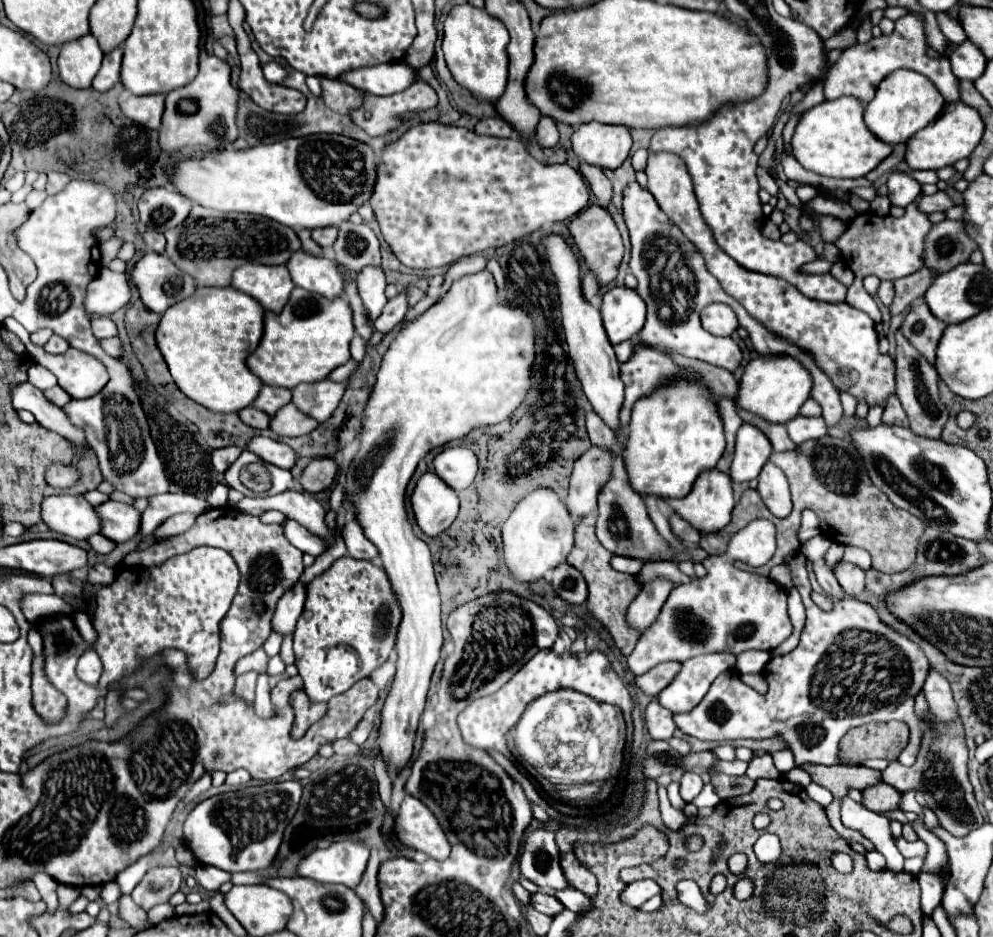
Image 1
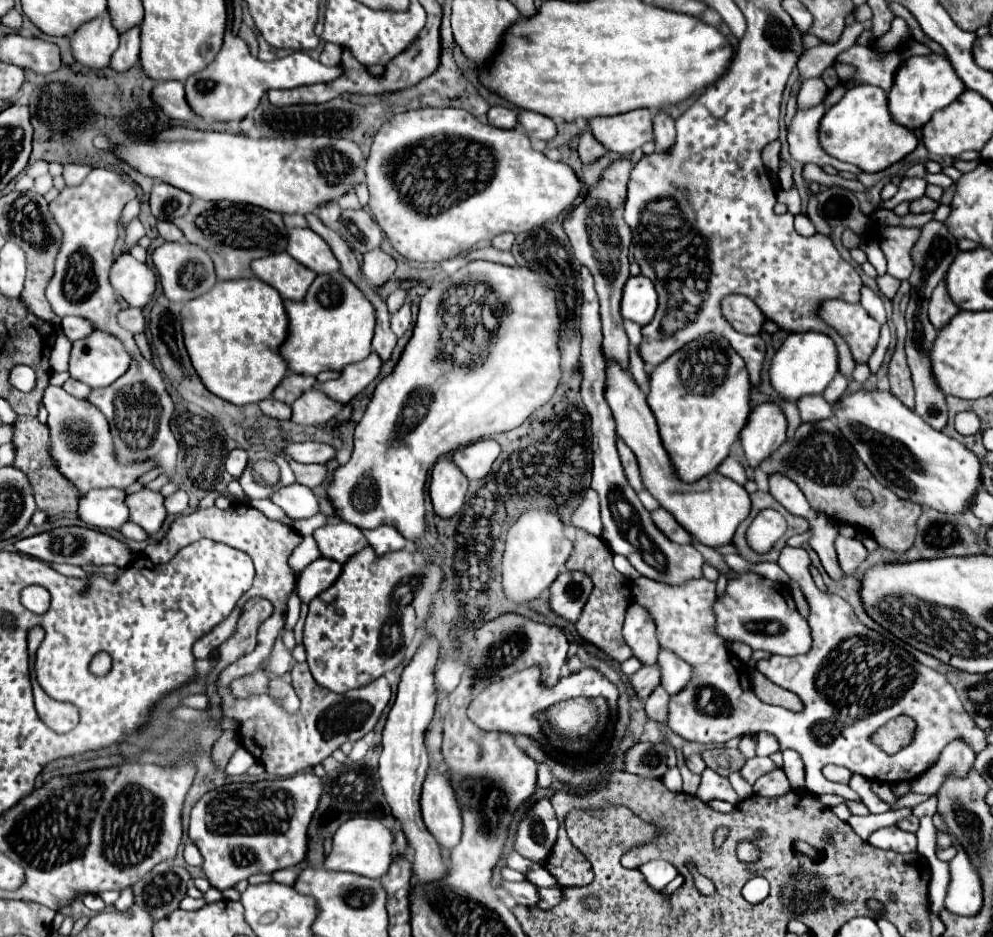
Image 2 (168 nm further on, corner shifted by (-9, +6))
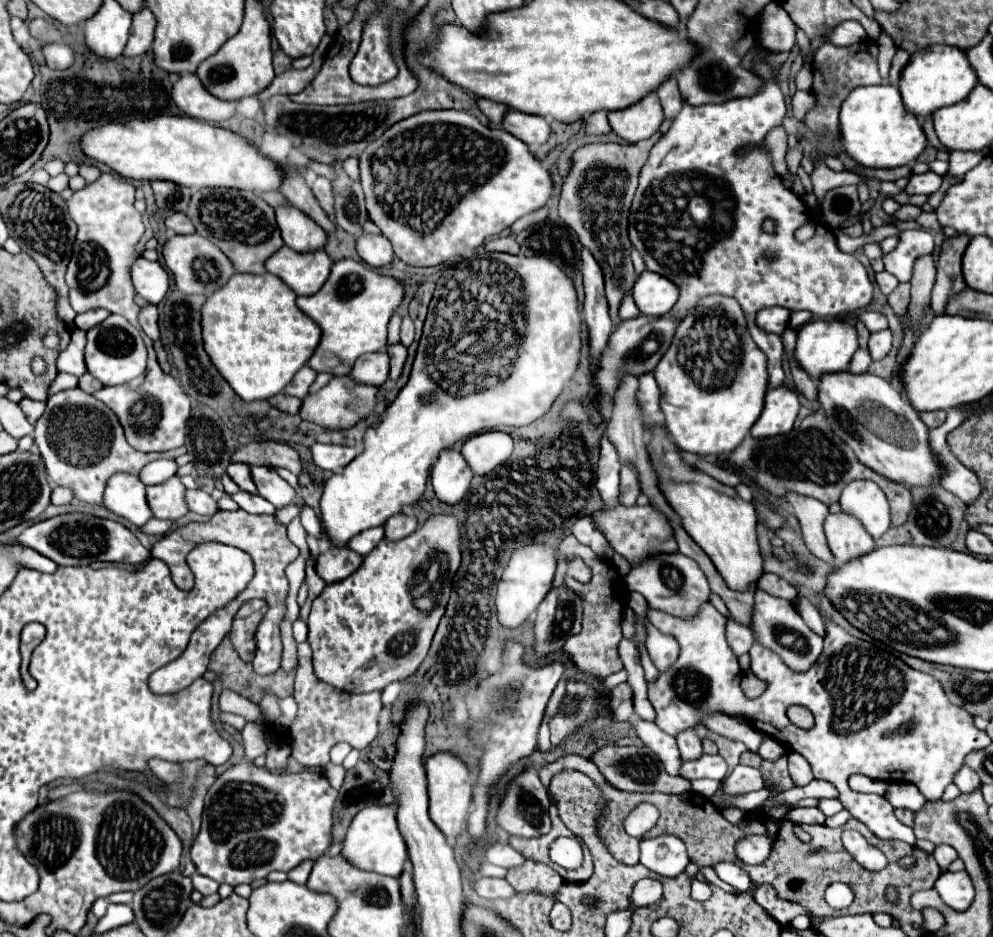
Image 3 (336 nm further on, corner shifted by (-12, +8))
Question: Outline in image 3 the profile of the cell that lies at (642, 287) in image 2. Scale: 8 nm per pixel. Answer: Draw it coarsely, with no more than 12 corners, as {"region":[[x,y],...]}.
{"region":[[644,271],[632,289],[642,315],[664,315],[678,291]]}

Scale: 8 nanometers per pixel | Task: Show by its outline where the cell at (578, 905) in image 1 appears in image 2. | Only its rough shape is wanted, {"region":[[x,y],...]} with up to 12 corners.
{"region":[[541,867],[527,871],[525,879],[533,885],[559,887],[553,877]]}

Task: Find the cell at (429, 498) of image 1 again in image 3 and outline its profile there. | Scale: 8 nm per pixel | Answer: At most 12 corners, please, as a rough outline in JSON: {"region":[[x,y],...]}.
{"region":[[444,449],[432,467],[442,503],[456,505],[472,471],[460,451]]}

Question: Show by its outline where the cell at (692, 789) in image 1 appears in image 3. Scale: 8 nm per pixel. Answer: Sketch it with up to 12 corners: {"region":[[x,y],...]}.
{"region":[[694,729],[676,735],[684,761],[700,759],[702,741]]}

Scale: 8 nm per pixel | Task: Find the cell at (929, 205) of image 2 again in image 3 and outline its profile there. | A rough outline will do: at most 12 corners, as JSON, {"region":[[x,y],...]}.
{"region":[[902,205],[894,213],[898,221],[912,221],[922,213],[918,205]]}

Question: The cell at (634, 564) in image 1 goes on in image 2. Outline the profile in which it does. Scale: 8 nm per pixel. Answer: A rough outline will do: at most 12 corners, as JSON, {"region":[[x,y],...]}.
{"region":[[615,555],[615,569],[633,579],[635,569],[625,557]]}

